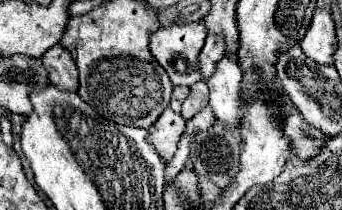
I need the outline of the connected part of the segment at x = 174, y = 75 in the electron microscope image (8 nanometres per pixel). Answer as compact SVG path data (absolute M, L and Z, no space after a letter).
M203 23L171 25L151 35L151 55L167 71L173 85L193 85L201 79L197 57L205 37L207 31L203 29Z

